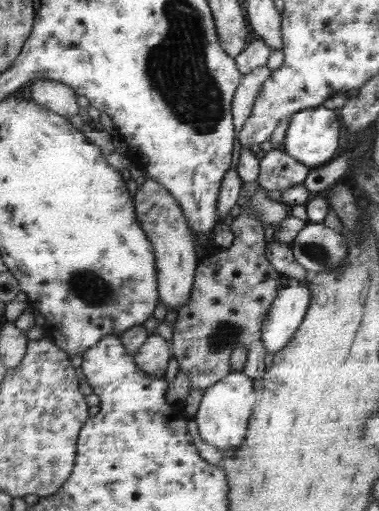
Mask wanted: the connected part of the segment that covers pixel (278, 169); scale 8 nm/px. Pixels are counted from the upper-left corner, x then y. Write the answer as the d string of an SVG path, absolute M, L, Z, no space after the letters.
M282 148L270 149L259 160L259 171L255 180L264 190L286 190L300 184L309 174L309 168L294 160Z

